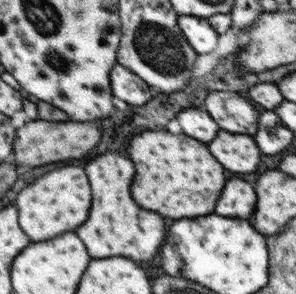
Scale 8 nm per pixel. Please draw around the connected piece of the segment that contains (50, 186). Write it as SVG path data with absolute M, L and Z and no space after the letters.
M65 166L53 172L47 172L39 180L35 180L31 186L23 188L17 194L17 210L19 210L19 224L23 232L35 240L49 240L55 238L67 230L75 230L87 220L89 208L91 208L91 188L89 180L79 166Z

